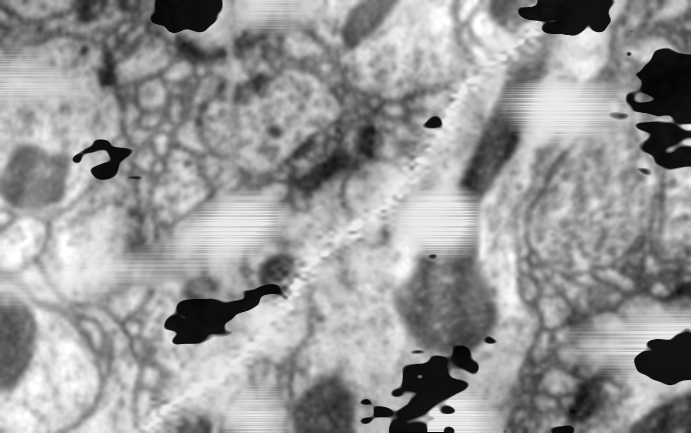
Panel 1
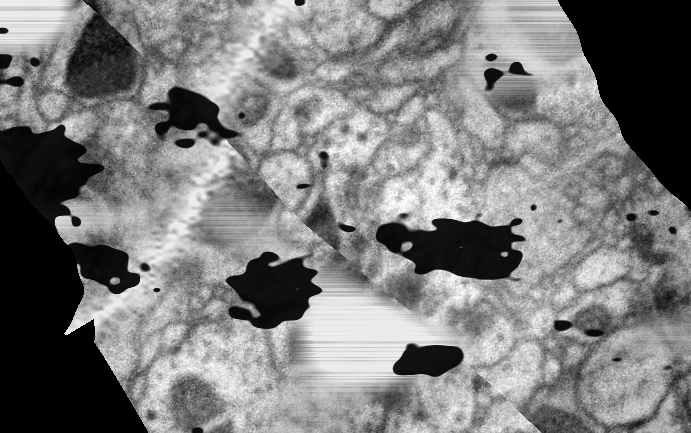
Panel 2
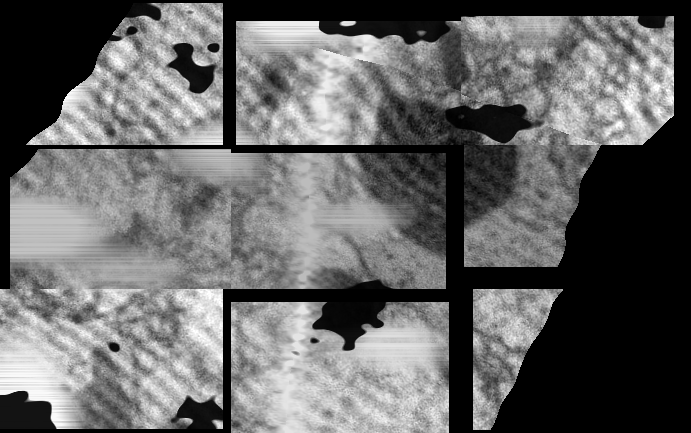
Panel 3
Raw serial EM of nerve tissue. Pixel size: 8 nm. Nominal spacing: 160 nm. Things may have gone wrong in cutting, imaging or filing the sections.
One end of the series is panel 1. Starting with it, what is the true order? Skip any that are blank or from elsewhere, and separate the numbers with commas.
1, 3, 2

